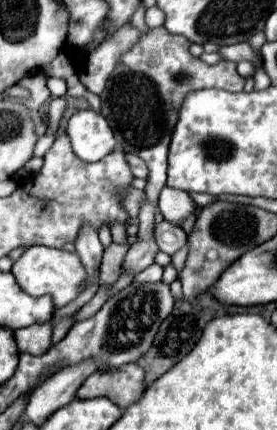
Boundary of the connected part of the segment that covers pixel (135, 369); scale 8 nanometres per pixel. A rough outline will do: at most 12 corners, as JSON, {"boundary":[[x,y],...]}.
{"boundary":[[137,364],[93,372],[77,398],[105,396],[119,408],[135,404],[145,372]]}

